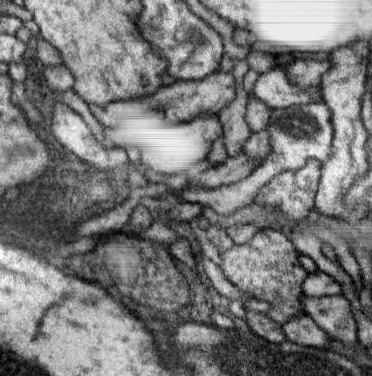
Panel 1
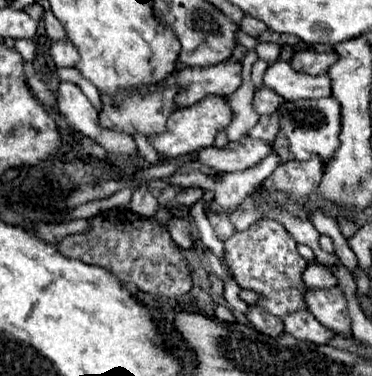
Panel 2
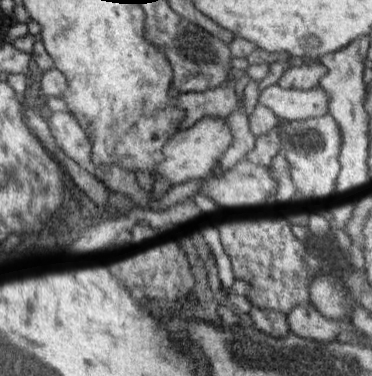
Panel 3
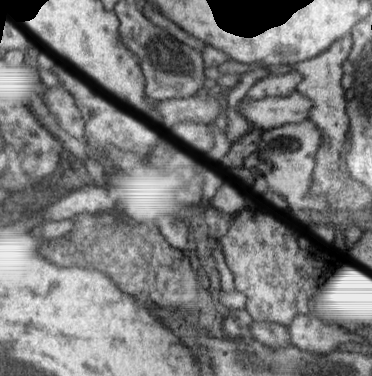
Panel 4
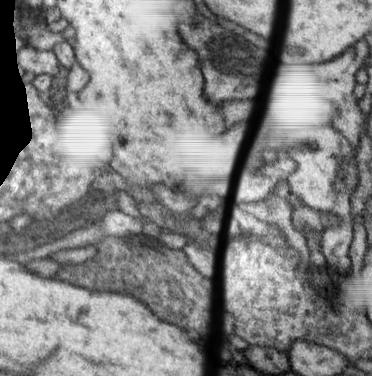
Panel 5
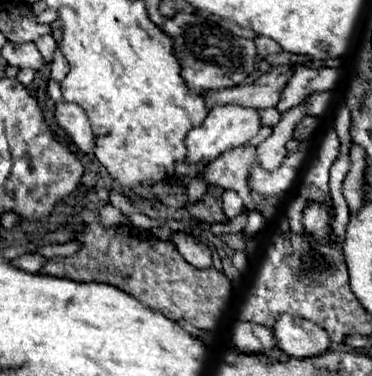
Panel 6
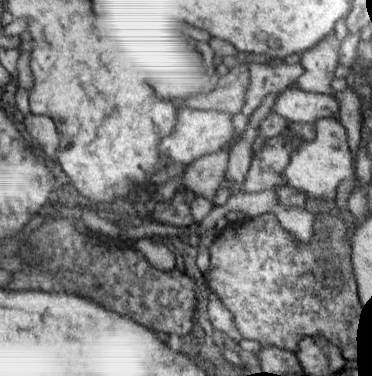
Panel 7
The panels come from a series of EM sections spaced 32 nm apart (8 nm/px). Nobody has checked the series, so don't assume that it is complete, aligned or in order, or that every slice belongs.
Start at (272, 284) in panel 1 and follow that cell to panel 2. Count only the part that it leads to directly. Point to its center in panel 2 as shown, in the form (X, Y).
(264, 259)

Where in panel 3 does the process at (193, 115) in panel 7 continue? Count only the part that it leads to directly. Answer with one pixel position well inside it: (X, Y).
(191, 153)

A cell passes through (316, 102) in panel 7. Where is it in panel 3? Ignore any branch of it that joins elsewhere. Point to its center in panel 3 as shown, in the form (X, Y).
(287, 104)

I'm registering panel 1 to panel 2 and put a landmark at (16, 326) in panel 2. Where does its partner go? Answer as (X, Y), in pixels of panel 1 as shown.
(20, 349)

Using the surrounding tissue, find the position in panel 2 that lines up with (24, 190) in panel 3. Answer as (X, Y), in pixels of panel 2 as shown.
(23, 140)

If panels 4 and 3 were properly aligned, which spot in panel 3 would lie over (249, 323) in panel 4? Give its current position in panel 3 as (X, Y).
(250, 315)

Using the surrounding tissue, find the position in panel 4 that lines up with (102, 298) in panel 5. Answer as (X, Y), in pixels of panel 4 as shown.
(70, 273)

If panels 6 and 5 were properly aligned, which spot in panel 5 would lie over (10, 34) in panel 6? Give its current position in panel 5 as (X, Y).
(25, 39)

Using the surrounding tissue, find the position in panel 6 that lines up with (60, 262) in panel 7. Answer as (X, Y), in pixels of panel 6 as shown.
(90, 252)

